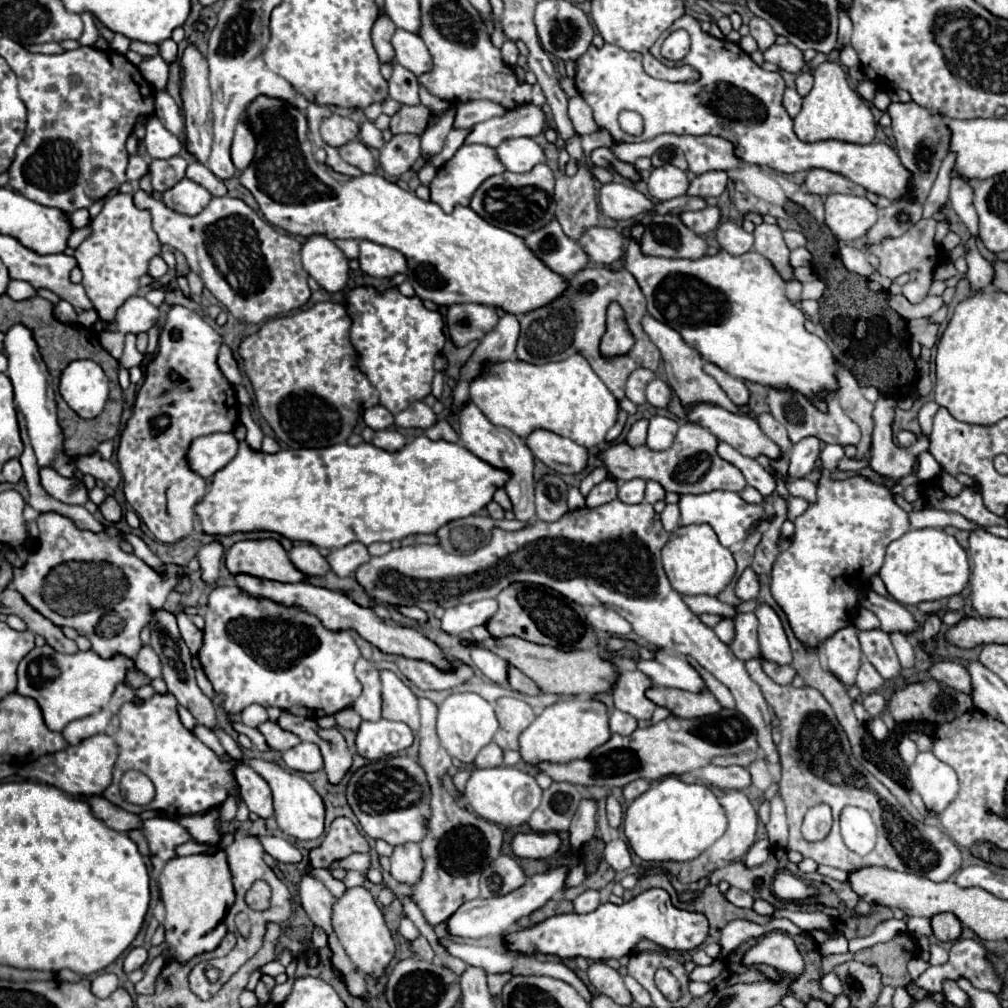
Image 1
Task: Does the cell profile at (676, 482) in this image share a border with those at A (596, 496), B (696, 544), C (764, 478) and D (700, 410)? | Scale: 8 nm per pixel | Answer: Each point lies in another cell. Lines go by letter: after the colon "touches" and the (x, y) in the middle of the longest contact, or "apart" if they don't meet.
A: touches (614, 478)
B: apart
C: touches (730, 463)
D: touches (705, 428)

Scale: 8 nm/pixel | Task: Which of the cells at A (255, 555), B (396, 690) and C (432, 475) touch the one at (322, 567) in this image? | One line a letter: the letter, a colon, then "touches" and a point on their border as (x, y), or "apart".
A: touches (295, 567)
B: apart
C: touches (309, 543)

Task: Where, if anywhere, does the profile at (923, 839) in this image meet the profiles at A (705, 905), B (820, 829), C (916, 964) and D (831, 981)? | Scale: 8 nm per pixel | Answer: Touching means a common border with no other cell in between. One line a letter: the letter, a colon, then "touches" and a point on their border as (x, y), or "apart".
A: apart
B: touches (830, 828)
C: apart
D: apart

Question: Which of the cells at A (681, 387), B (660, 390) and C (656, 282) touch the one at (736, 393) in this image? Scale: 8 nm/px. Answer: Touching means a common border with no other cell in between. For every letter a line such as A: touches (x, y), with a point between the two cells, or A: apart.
A: touches (720, 386)
B: apart
C: touches (724, 370)

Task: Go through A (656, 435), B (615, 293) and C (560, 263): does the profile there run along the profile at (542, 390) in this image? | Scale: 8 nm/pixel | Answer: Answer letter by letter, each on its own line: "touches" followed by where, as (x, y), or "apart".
A: apart
B: touches (586, 361)
C: apart

